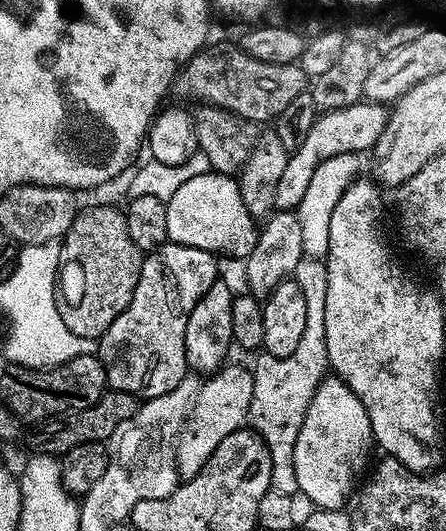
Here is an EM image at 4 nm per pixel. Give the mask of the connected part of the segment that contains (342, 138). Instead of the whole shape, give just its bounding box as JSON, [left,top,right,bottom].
[275,100,390,211]

